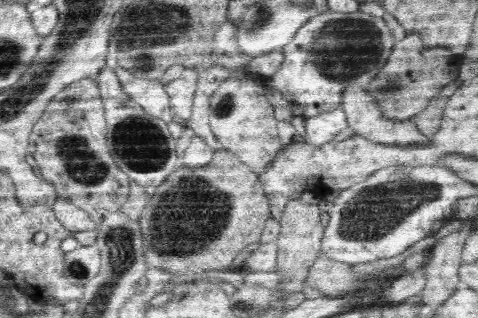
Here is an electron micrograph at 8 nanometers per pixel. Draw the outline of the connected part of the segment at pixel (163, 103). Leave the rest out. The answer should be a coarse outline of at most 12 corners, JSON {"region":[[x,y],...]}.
{"region":[[115,70],[123,90],[151,116],[171,122],[169,96],[157,80]]}

